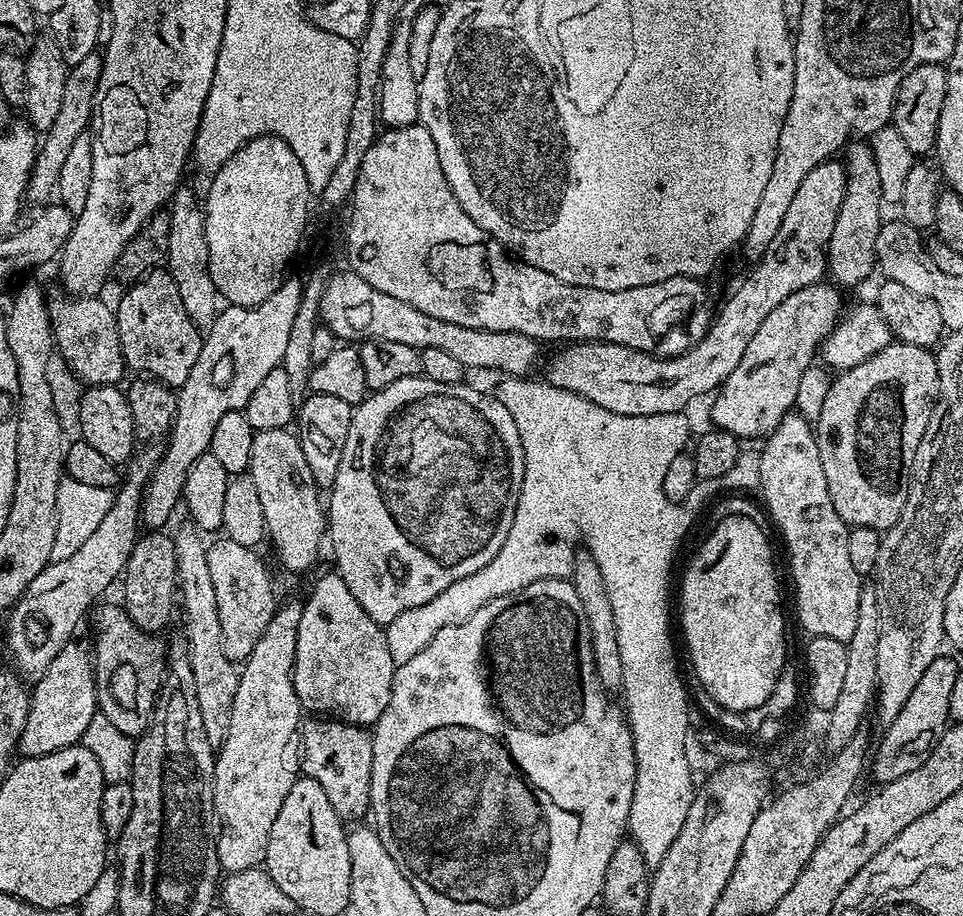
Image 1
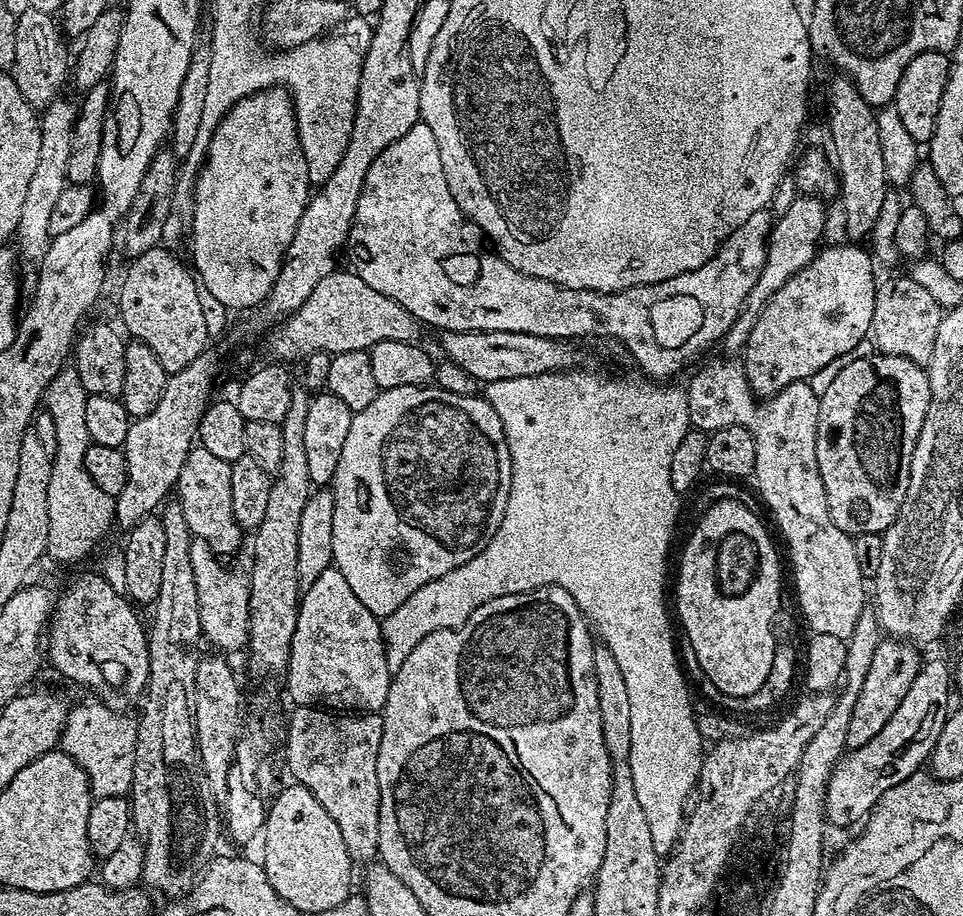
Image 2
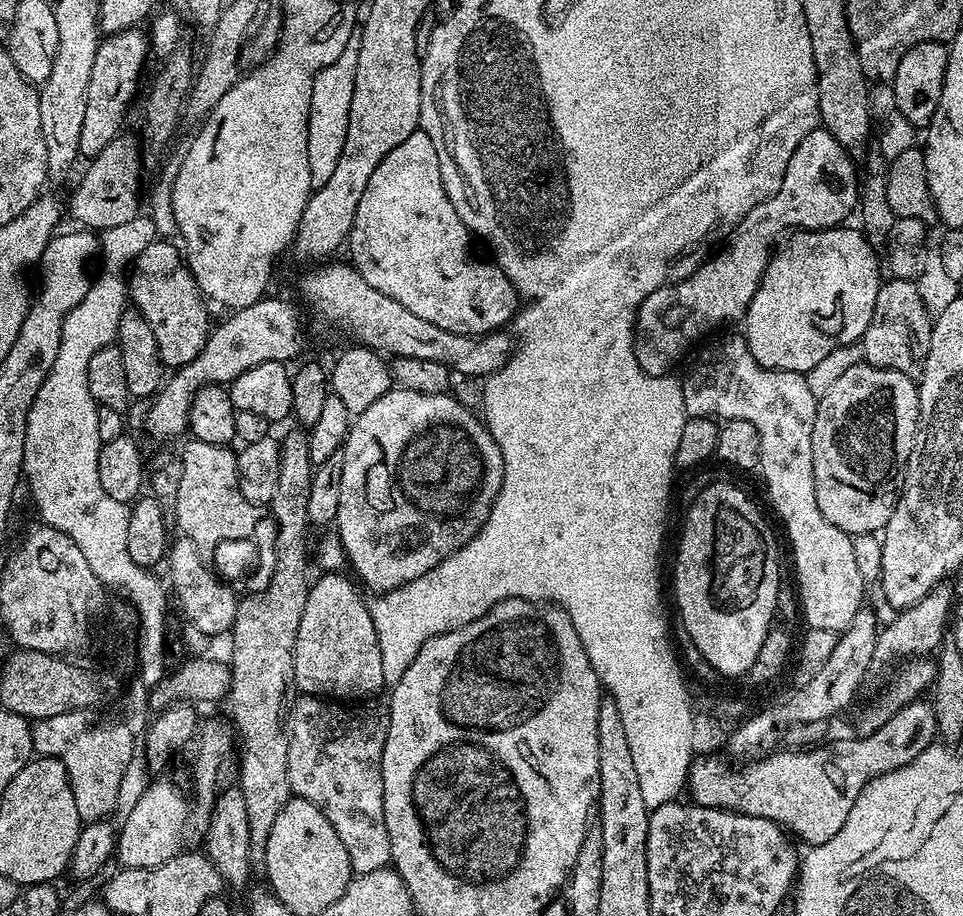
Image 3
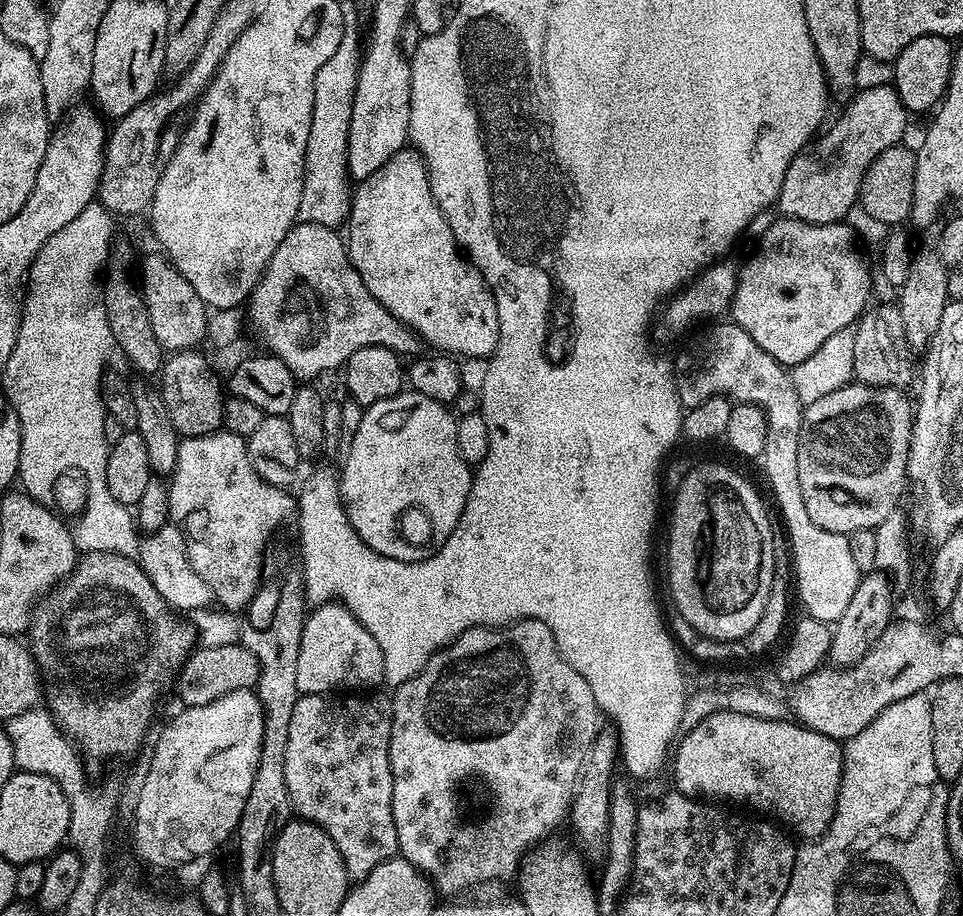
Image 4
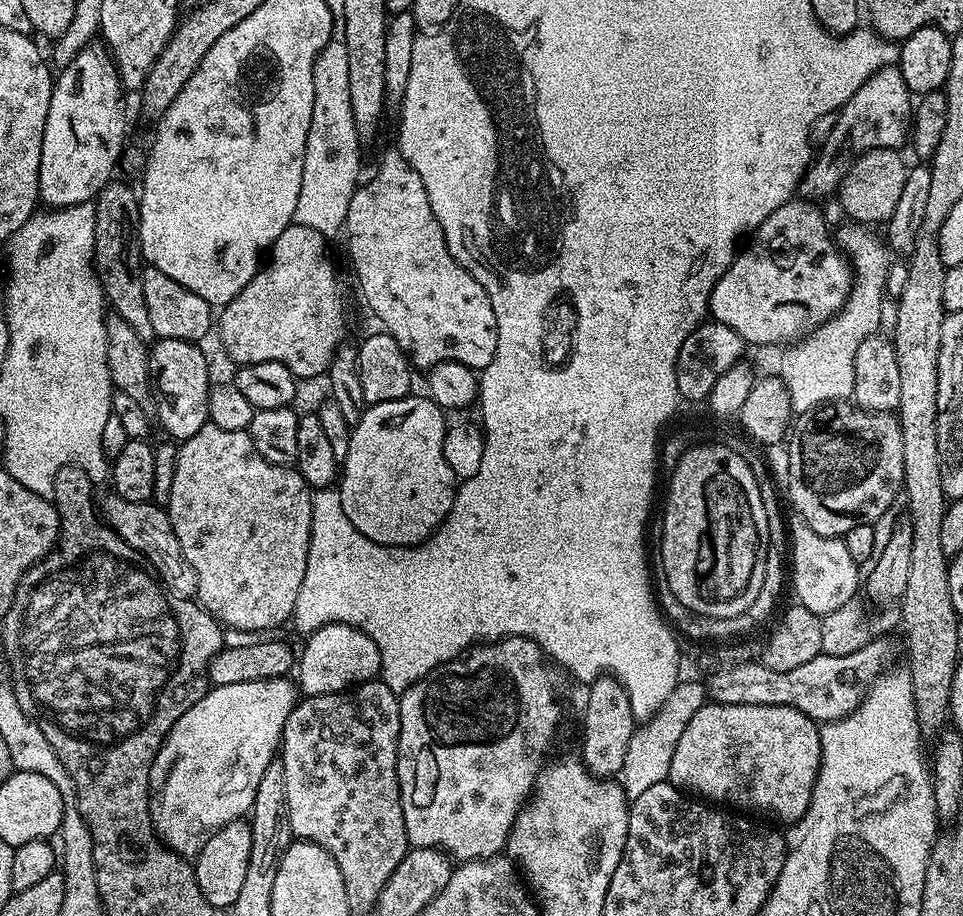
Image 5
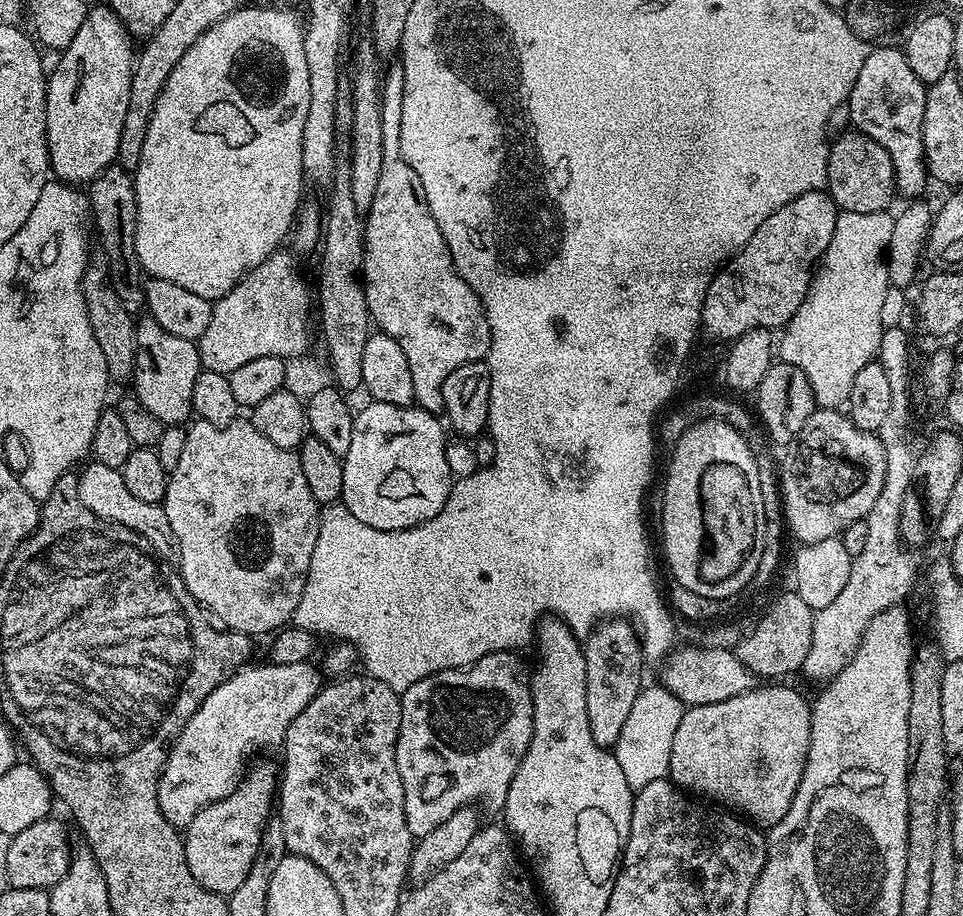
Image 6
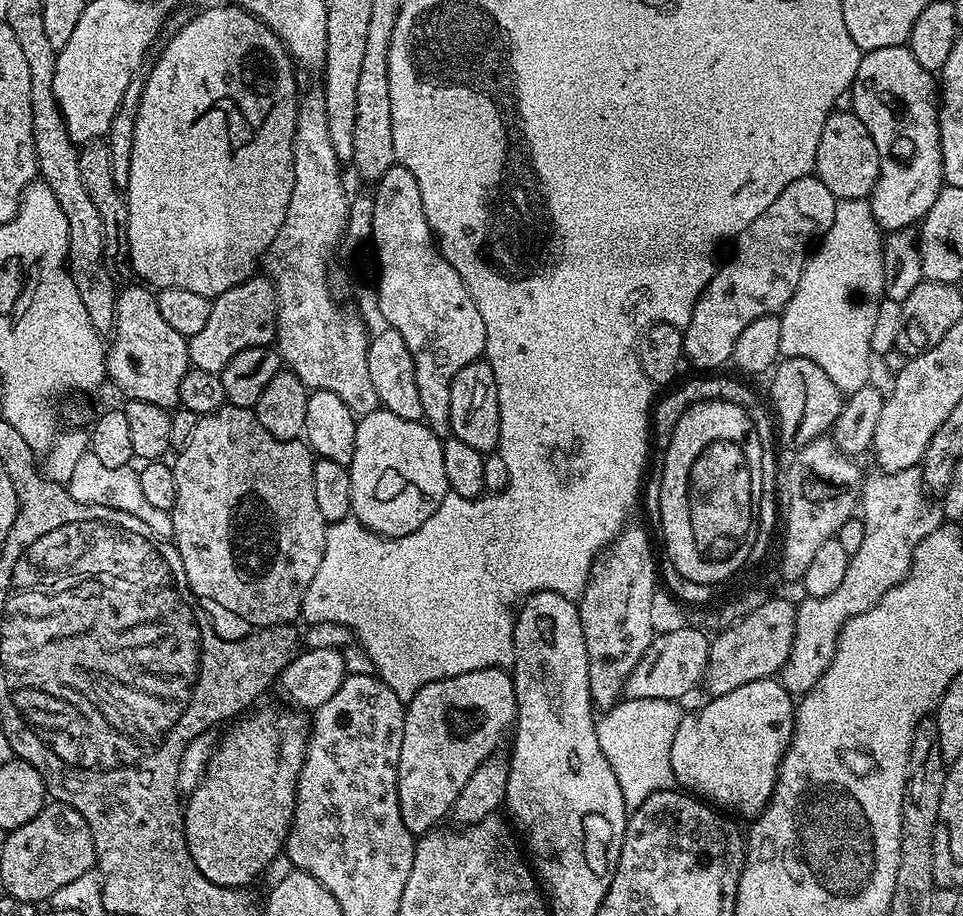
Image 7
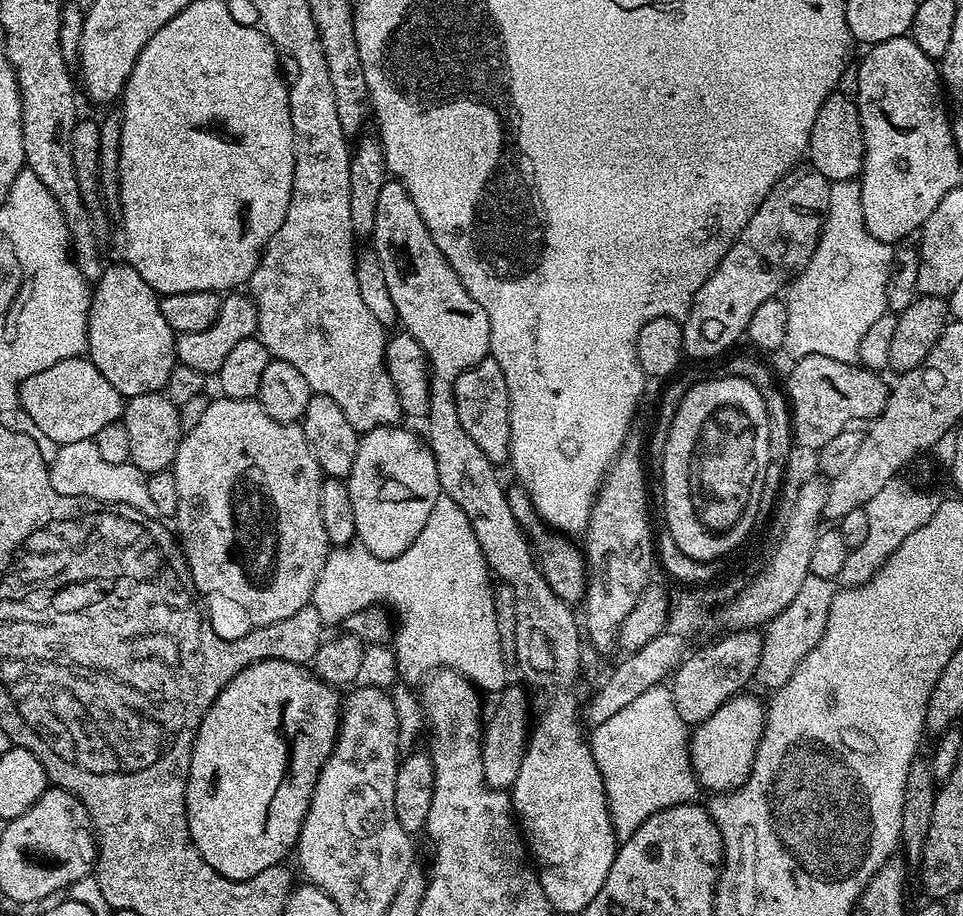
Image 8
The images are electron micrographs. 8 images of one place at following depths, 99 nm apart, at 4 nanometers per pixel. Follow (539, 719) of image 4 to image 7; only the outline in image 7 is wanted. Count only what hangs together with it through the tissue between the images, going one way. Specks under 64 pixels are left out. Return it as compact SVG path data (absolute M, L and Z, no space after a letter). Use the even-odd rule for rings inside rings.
M483 668L482 670L470 670L470 674L458 674L454 678L442 678L422 686L407 701L404 709L404 733L402 734L402 750L398 754L398 766L396 767L396 777L398 778L398 806L402 810L402 822L406 822L406 830L410 830L412 835L419 838L426 832L433 831L440 819L447 817L452 810L453 802L458 798L462 786L470 782L470 774L478 770L478 766L491 756L497 755L500 743L505 743L506 737L513 731L516 723L516 691L512 681L511 671L503 668Z

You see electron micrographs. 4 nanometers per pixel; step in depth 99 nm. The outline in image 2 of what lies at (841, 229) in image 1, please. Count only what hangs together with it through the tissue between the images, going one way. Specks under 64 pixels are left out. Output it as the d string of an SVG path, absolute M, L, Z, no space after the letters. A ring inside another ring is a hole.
M836 74L828 84L828 136L832 139L831 151L834 153L834 167L838 177L838 197L840 196L840 212L844 215L844 232L849 241L860 242L860 239L871 230L884 208L884 199L890 193L886 178L886 165L882 162L882 142L880 127L876 121L877 109L868 104L855 84L847 75Z

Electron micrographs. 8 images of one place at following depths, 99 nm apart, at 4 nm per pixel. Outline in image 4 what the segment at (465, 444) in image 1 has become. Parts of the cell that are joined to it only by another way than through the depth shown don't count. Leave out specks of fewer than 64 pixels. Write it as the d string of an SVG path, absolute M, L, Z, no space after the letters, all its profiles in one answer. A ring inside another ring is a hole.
M401 390L396 396L386 398L377 404L371 404L363 411L362 424L354 435L353 446L350 447L350 456L342 463L344 473L340 472L338 476L338 495L343 503L346 518L350 522L350 526L354 526L358 538L362 538L362 542L370 550L374 550L386 558L394 558L402 562L425 560L427 556L432 556L443 546L446 538L450 538L450 534L458 526L472 489L473 469L471 467L468 469L468 464L460 457L460 448L456 445L457 417L445 405L434 402L434 398L426 398L411 390Z

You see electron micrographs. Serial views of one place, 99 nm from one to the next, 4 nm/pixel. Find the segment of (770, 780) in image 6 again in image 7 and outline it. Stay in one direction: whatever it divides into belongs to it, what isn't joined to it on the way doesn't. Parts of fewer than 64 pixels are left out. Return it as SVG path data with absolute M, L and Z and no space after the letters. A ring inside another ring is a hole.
M769 678L767 680L746 682L746 686L738 686L738 690L730 690L730 694L713 696L707 702L709 704L704 704L701 708L694 709L693 712L685 711L678 722L678 730L674 733L674 742L670 746L670 766L672 767L676 784L683 791L703 798L707 803L723 810L725 813L731 814L733 817L748 816L747 818L755 818L763 812L768 801L772 799L772 791L776 785L776 773L780 771L780 763L784 757L784 752L788 749L788 743L792 741L792 728L796 725L794 697L792 693L786 691L780 685L779 679Z

